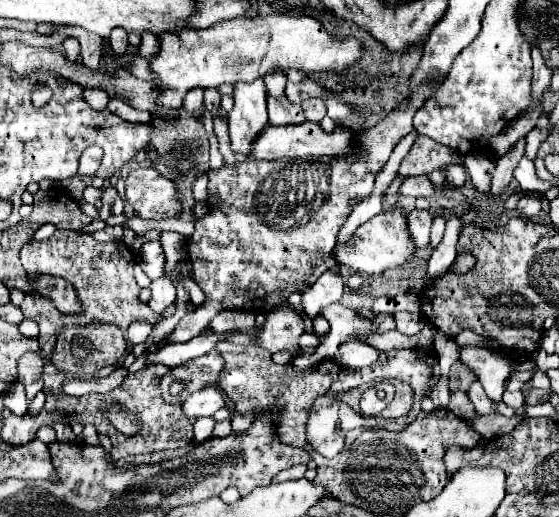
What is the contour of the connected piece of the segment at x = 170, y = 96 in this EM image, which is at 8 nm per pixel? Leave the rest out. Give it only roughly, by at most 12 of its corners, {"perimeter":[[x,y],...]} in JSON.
{"perimeter":[[312,16],[232,18],[160,36],[160,106],[272,70],[362,58]]}

